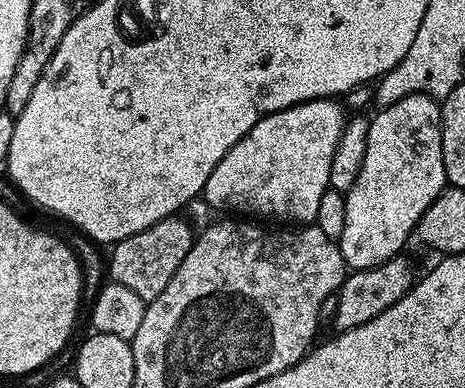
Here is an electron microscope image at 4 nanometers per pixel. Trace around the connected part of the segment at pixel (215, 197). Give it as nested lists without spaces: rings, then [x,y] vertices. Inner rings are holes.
[[[336,99],[307,101],[289,109],[266,115],[210,171],[210,179],[206,179],[206,187],[202,200],[208,204],[209,210],[225,209],[228,215],[247,215],[252,219],[269,217],[272,223],[287,223],[292,227],[308,227],[318,215],[322,195],[326,195],[330,179],[330,162],[334,160],[334,147],[338,147],[338,139],[344,130],[345,110]]]

